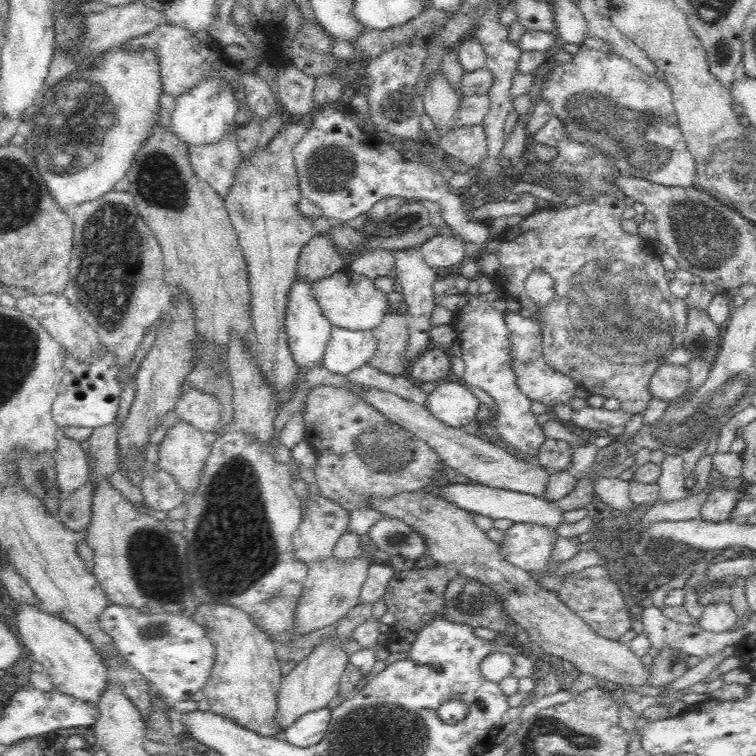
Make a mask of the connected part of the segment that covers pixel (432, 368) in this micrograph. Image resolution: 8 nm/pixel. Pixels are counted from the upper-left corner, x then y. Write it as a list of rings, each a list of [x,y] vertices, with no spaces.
[[[430,347],[409,367],[407,375],[416,385],[450,380],[453,378],[451,359],[449,352]]]

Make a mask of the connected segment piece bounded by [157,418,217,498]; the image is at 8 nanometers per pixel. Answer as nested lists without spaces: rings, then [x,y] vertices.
[[[180,418],[172,428],[166,431],[166,435],[158,447],[159,461],[157,465],[174,476],[180,485],[180,489],[184,491],[184,498],[186,495],[197,491],[199,478],[216,439],[214,432],[200,431],[190,425],[188,421]]]

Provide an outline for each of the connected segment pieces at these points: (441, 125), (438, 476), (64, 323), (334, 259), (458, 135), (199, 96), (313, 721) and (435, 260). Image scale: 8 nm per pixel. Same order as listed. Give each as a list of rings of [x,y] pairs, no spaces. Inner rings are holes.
[[[440,69],[429,77],[429,86],[423,93],[423,102],[425,114],[433,122],[435,129],[450,131],[461,101],[444,79]]]
[[[318,385],[311,388],[306,395],[303,406],[302,425],[304,439],[311,444],[316,453],[315,477],[322,496],[329,498],[348,510],[370,509],[369,498],[390,498],[398,493],[424,490],[428,484],[437,484],[448,480],[458,484],[473,484],[468,477],[461,475],[452,467],[444,464],[436,451],[433,451],[427,442],[420,440],[415,434],[403,429],[378,412],[360,396],[336,388],[332,385]]]
[[[29,292],[17,299],[16,307],[24,314],[33,316],[70,356],[75,356],[78,360],[84,362],[90,362],[92,356],[100,351],[101,343],[97,332],[81,318],[80,313],[63,294],[52,294],[50,292],[32,294]]]
[[[326,233],[315,234],[302,247],[297,260],[297,274],[313,283],[343,270],[342,257]]]
[[[482,125],[448,132],[437,145],[438,152],[456,158],[468,168],[476,168],[487,158],[487,137]]]
[[[206,78],[196,84],[192,90],[176,98],[176,107],[170,117],[170,130],[183,144],[190,146],[210,146],[218,144],[232,128],[236,129],[235,115],[237,101],[233,89],[228,82],[220,82],[219,78]]]
[[[328,708],[308,712],[284,730],[284,739],[297,747],[310,747],[318,744],[326,734],[330,717],[331,711]]]
[[[436,234],[419,247],[424,261],[434,270],[444,274],[446,268],[456,268],[465,259],[464,241],[453,235]]]

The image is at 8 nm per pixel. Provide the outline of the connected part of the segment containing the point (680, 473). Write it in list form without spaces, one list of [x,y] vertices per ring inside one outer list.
[[[666,454],[661,463],[661,474],[657,480],[661,502],[667,503],[686,498],[691,494],[684,484],[684,461],[676,455]]]

